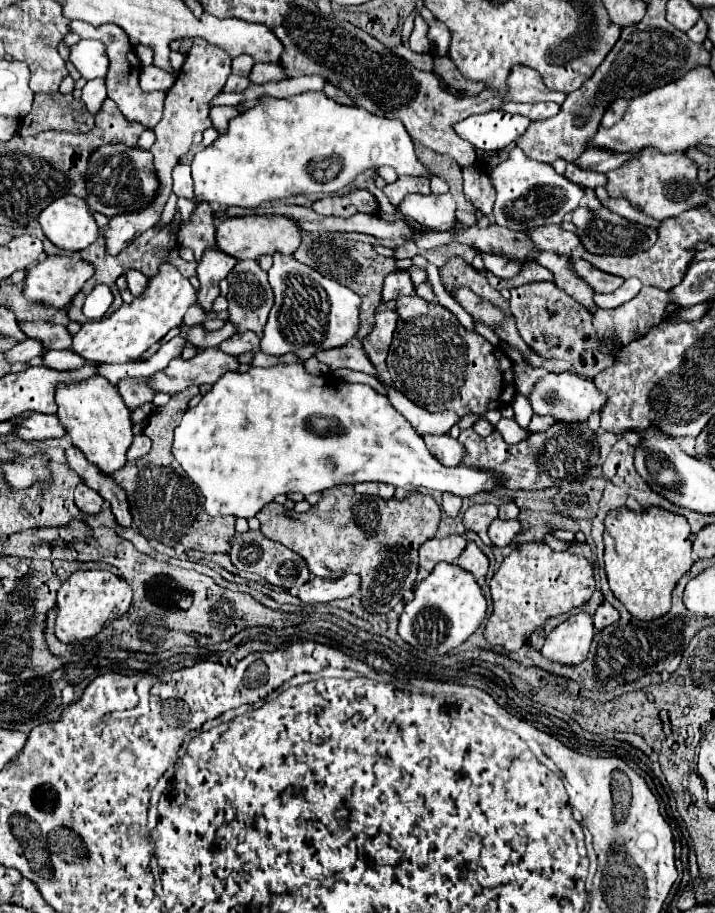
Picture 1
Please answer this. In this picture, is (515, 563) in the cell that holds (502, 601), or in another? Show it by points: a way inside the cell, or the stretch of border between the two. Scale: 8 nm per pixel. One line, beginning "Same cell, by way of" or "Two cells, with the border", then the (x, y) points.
Same cell, by way of (514, 597)

